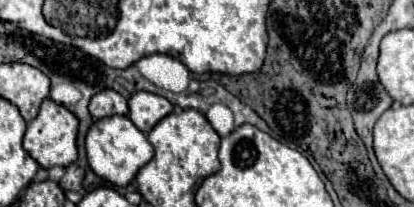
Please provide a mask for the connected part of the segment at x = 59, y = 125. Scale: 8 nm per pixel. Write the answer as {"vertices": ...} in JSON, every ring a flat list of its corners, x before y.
{"vertices":[[45,99,41,103,41,109,39,109,39,115,27,125,27,131,25,131,25,137,23,137,23,149,43,167,43,169,51,169,55,165,61,165,61,167,69,167,71,163,77,161,77,145,75,145,75,139,77,139,77,119,75,115,51,101,51,99]]}

